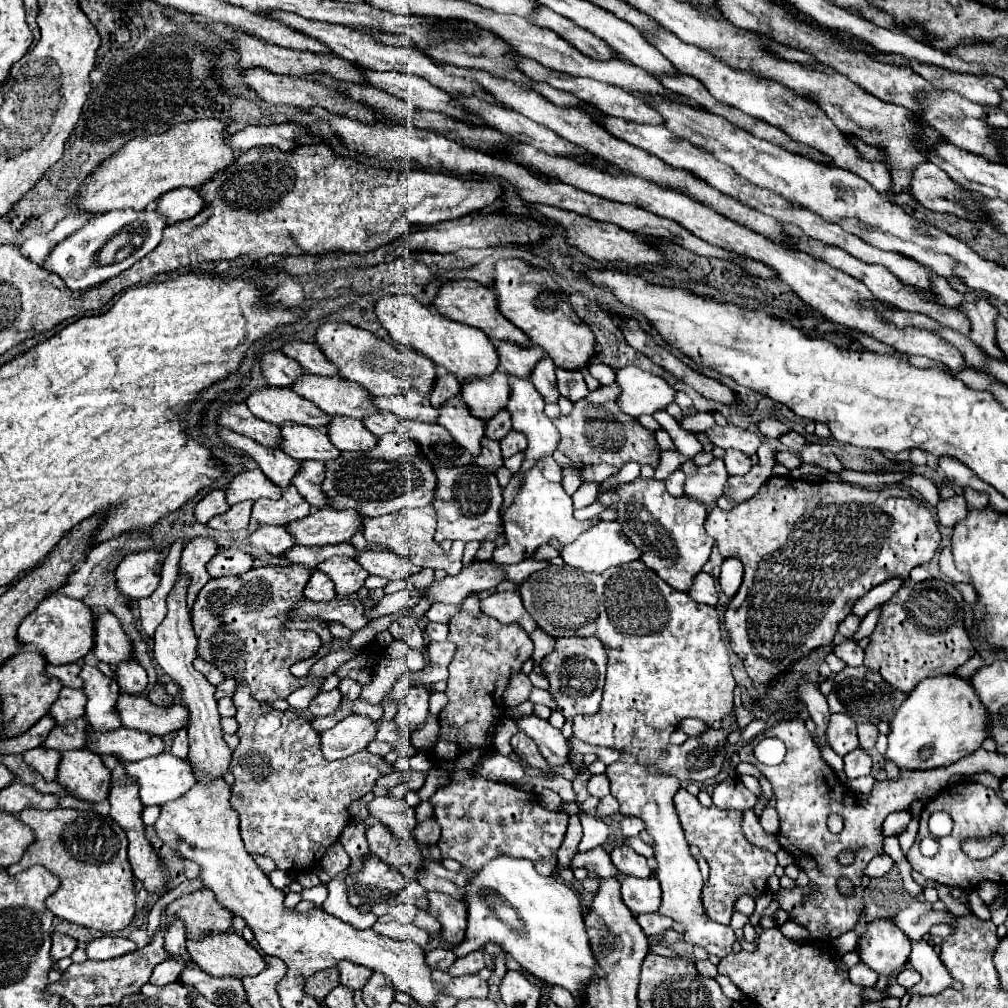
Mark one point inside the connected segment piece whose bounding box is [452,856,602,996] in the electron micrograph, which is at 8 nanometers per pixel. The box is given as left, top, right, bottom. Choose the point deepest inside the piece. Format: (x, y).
(546, 935)

